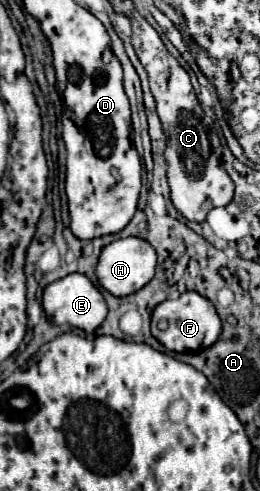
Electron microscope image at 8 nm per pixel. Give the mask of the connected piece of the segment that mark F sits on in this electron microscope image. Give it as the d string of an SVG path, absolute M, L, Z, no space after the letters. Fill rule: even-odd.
M184 292L178 298L164 300L156 310L152 312L152 336L164 344L166 350L172 352L200 352L208 346L212 346L220 336L220 318L216 314L214 304L200 296L198 292ZM166 320L168 328L158 330L158 322Z

